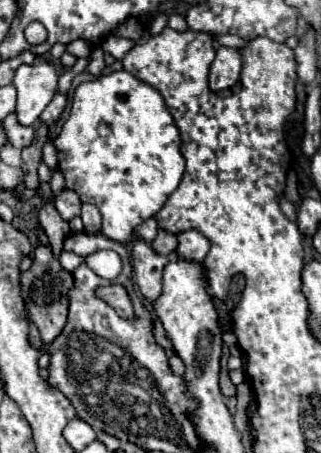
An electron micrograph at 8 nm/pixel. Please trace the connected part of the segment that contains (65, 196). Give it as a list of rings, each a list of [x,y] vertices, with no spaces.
[[[64,188],[58,196],[54,196],[54,206],[56,206],[58,214],[60,214],[64,220],[70,220],[70,218],[74,218],[74,216],[80,214],[82,202],[80,202],[80,198],[78,198],[76,192]]]

